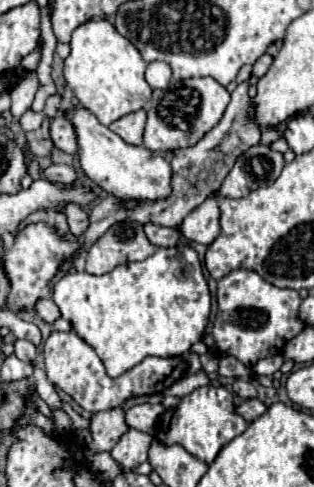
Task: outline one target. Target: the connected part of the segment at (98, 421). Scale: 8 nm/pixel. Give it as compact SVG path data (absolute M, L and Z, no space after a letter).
M122 407L94 413L90 419L90 431L94 431L94 439L84 447L84 455L90 459L98 451L110 451L128 429L130 427L126 423Z

